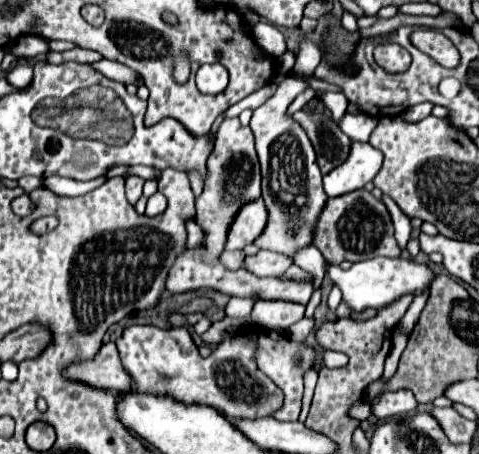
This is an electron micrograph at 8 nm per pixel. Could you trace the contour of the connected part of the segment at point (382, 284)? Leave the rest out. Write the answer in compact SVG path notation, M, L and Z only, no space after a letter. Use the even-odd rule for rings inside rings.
M377 256L363 262L355 262L349 270L341 270L339 266L327 264L326 274L339 286L339 290L343 292L343 302L353 312L363 312L367 308L375 308L375 310L385 308L407 294L419 296L425 290L429 290L433 280L437 278L437 274L427 264L421 264L413 258L401 258L401 256L399 258Z

